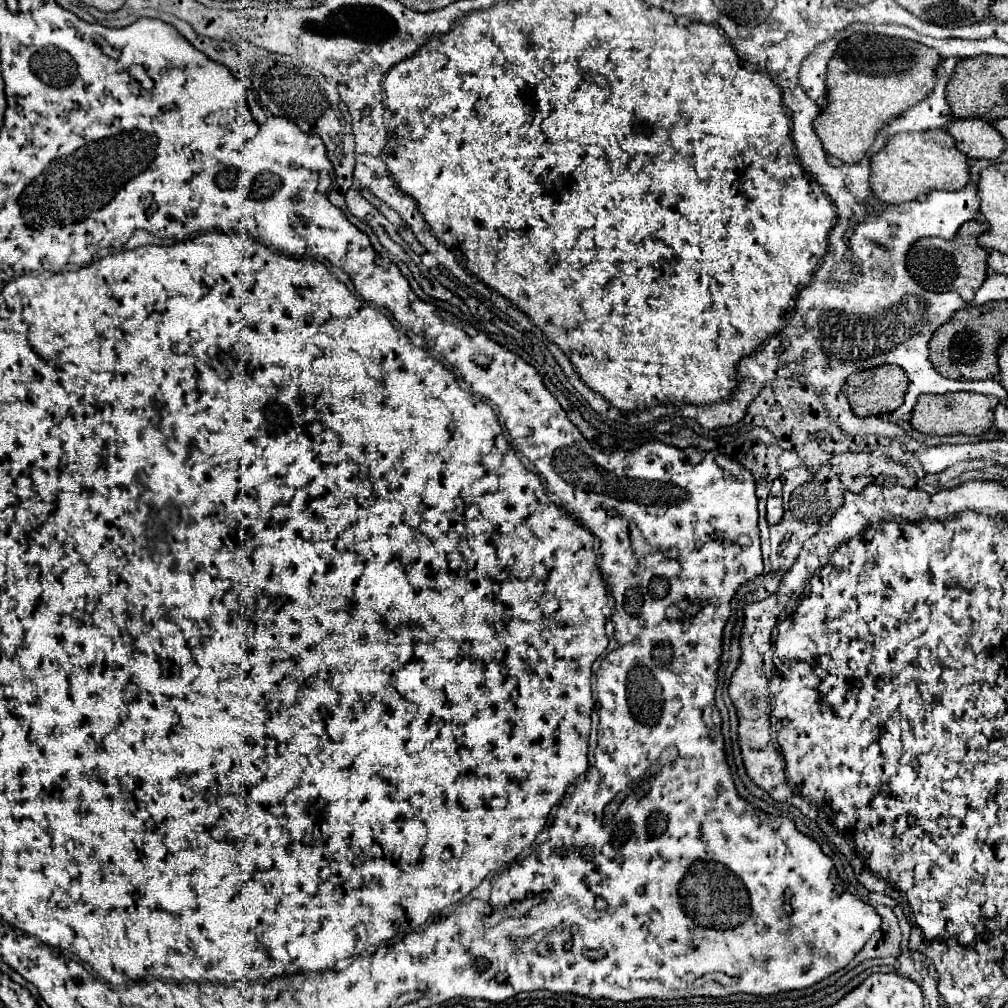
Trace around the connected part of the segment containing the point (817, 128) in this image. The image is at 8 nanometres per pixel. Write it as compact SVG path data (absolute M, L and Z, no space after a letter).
M852 34L842 40L828 62L826 74L826 106L814 118L814 132L820 138L824 150L846 164L856 164L874 142L876 132L886 124L886 120L896 118L912 104L924 100L934 88L934 72L940 64L940 54L932 48L900 38L890 38L882 34Z

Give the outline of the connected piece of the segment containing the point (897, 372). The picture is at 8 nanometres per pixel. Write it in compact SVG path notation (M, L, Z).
M882 364L848 376L842 392L856 416L876 416L894 412L904 402L906 388L906 372L900 366Z

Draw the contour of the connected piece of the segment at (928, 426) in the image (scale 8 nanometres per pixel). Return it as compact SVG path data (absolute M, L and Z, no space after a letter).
M952 392L952 394L922 394L918 396L918 402L912 410L910 424L914 430L930 436L940 434L972 434L978 436L982 432L988 432L994 420L994 408L998 404L996 396L986 394L974 394L974 392Z

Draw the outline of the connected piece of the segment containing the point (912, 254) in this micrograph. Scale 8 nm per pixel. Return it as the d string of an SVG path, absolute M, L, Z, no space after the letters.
M964 222L962 228L956 232L954 240L944 240L944 238L920 238L918 242L912 244L906 256L906 270L910 276L926 290L930 292L958 292L964 302L972 302L976 290L986 278L986 260L988 260L988 250L978 246L978 236L988 230L986 222Z

